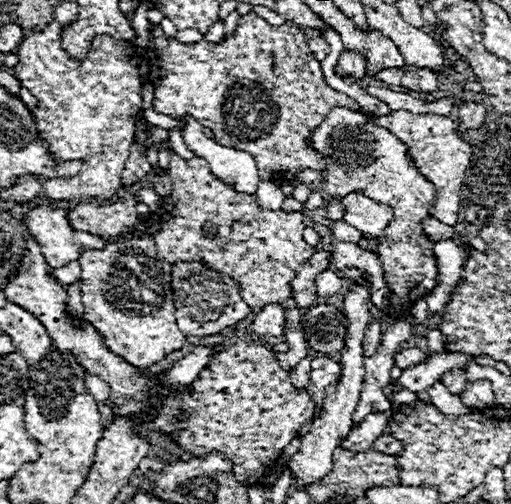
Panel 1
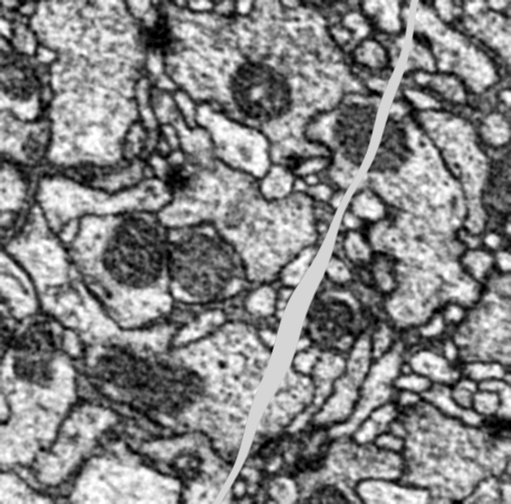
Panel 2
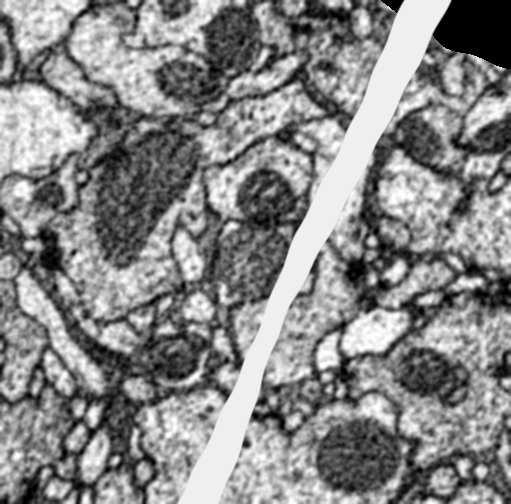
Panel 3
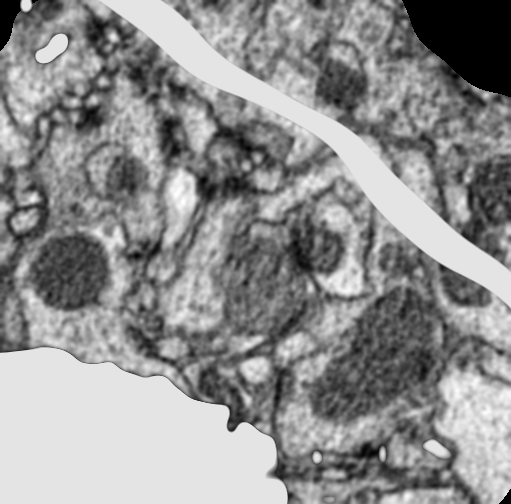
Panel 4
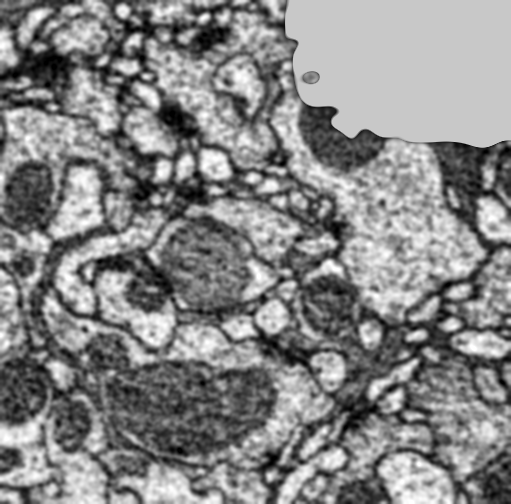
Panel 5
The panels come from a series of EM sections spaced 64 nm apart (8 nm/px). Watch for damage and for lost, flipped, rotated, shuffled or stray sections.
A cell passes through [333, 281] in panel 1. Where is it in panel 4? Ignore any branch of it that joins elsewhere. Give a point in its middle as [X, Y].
[175, 349]

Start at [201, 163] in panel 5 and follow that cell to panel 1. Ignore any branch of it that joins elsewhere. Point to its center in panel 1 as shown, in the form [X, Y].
[237, 169]

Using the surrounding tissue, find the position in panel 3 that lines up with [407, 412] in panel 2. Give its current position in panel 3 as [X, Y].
[64, 405]

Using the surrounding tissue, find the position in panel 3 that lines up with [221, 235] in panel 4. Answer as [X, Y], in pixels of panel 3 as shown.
[322, 304]

